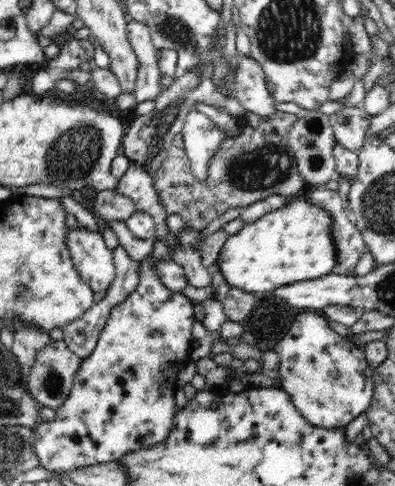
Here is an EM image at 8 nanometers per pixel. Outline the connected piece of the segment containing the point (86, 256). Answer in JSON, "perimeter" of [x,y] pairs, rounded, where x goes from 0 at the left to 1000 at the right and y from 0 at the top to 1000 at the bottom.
{"perimeter":[[[203,469],[170,479],[170,510],[200,566],[228,586],[233,601],[266,603],[291,570],[284,514],[271,508],[256,477]]]}

